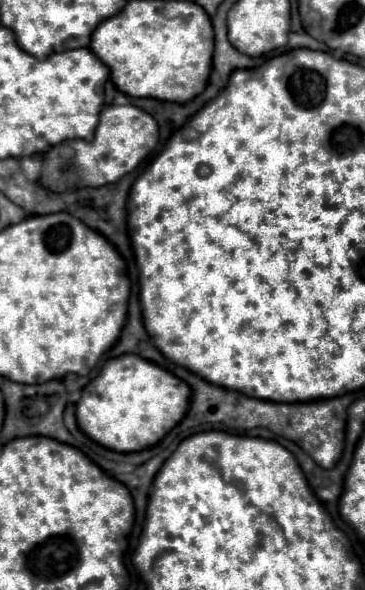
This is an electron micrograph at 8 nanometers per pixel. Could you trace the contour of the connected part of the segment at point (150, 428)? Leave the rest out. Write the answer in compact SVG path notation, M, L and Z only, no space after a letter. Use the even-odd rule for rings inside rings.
M120 355L82 389L76 419L80 429L102 447L134 453L156 445L184 417L188 401L190 387L182 379L138 355Z

